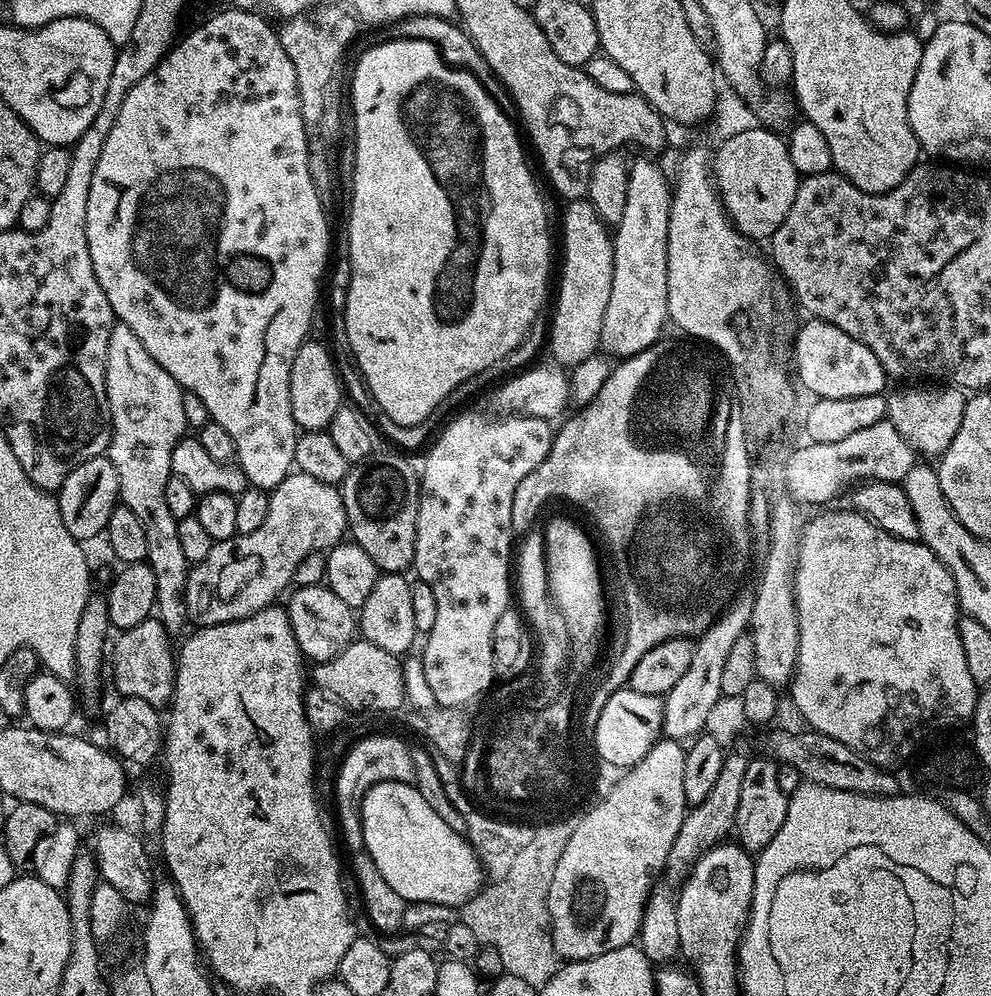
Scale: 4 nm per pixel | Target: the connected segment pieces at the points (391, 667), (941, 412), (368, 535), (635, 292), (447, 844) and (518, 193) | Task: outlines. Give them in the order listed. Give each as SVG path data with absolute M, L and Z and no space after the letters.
M357 638L350 646L346 646L346 650L342 650L342 654L326 664L315 665L311 669L310 680L321 692L343 704L345 709L360 708L356 710L381 714L396 712L400 707L405 707L403 672L404 665L400 656L390 654L390 650L381 650L379 646L374 646L374 642Z
M904 386L901 388L904 388L901 392L887 397L887 420L921 457L943 456L950 442L954 442L954 434L958 434L958 426L962 426L962 414L968 405L968 396L961 389L951 386Z
M396 452L373 454L360 464L348 469L344 483L339 485L342 502L345 503L346 518L356 520L356 508L368 508L360 525L353 527L351 539L370 558L374 558L381 573L407 573L414 562L416 527L418 526L418 506L420 505L420 478L418 468L404 456Z
M640 156L628 166L626 182L626 206L622 210L622 222L614 226L612 253L614 254L614 278L610 282L610 302L606 302L606 318L602 318L600 348L609 357L625 358L644 351L661 339L664 324L668 319L668 227L672 194L670 180L655 159Z
M378 782L365 794L359 814L364 835L363 851L368 853L372 864L378 866L390 890L394 890L394 894L398 894L406 902L444 904L452 910L467 904L481 891L486 875L472 846L461 833L455 832L443 822L437 811L422 798L415 783Z
M386 40L376 42L373 48L366 49L357 58L356 64L354 64L351 71L356 75L356 81L350 85L350 92L352 92L350 117L356 123L357 154L354 158L354 186L350 193L352 205L348 208L348 249L346 249L346 255L350 262L350 282L348 283L346 302L342 309L344 336L348 339L349 350L352 351L351 359L360 367L360 373L364 376L364 385L368 387L370 394L374 394L374 398L378 402L378 406L382 406L386 418L393 420L401 430L416 428L420 426L423 420L430 419L432 411L436 407L439 409L443 405L444 399L458 386L462 386L462 382L474 378L482 370L486 370L490 366L498 364L502 358L506 358L506 354L510 354L510 350L518 347L524 341L524 335L528 333L533 324L537 323L538 316L536 316L536 311L543 306L544 299L548 296L548 267L552 264L552 240L548 237L548 212L544 209L544 200L540 197L540 188L536 185L536 180L532 177L531 170L528 169L528 160L524 157L524 148L520 145L519 138L516 137L516 128L508 121L511 120L509 113L503 112L496 105L494 98L490 98L490 94L486 94L483 86L469 72L464 72L461 68L451 68L440 57L440 51L430 42L425 40Z

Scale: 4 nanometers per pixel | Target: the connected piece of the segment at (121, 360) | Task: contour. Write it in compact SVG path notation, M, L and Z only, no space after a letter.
M119 322L113 323L110 330L110 342L106 350L104 363L104 377L106 378L106 394L108 395L108 412L112 416L112 441L108 444L106 453L110 462L114 462L114 470L118 470L120 483L119 503L123 507L134 510L134 518L142 522L142 530L146 534L146 550L148 551L147 564L154 570L156 579L156 606L155 615L163 622L169 634L183 633L184 624L189 623L187 606L184 605L184 587L190 569L186 553L178 542L178 526L174 514L166 506L166 482L172 477L172 455L174 446L185 439L189 431L186 417L182 411L182 394L184 389L150 354L146 354L146 346L138 342L138 334L130 330L130 326Z

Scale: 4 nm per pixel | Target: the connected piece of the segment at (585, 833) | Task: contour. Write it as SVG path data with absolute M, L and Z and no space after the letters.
M667 738L657 741L634 767L621 775L624 777L605 794L604 800L596 800L589 807L584 824L574 830L571 843L558 859L548 895L548 926L557 957L565 961L589 960L637 939L644 908L654 891L652 879L659 872L661 875L689 807L682 786L685 751L685 745L679 741Z

